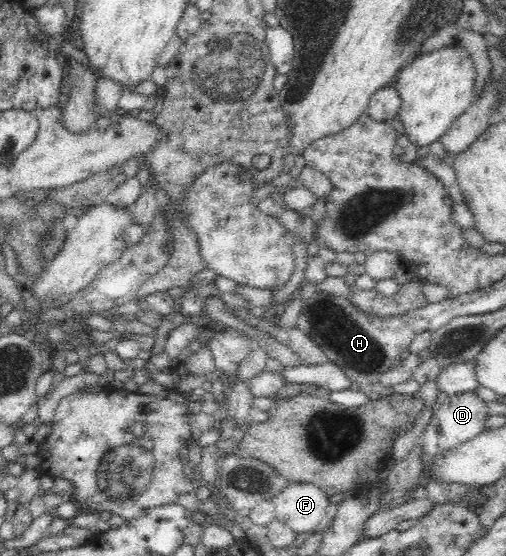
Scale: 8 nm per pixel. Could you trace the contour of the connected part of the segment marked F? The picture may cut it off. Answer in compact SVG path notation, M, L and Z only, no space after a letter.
M289 483L272 499L276 520L302 537L325 526L328 495L313 483Z

